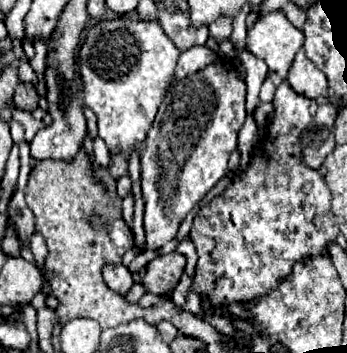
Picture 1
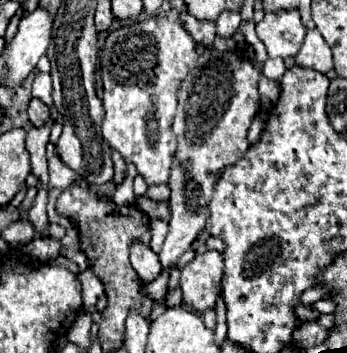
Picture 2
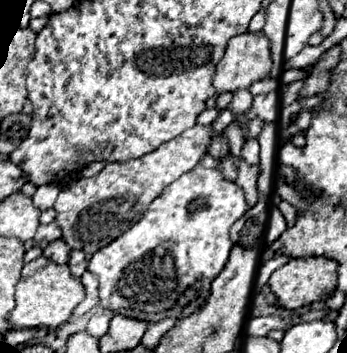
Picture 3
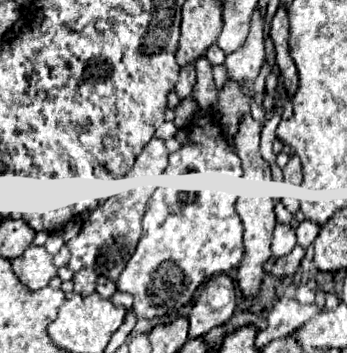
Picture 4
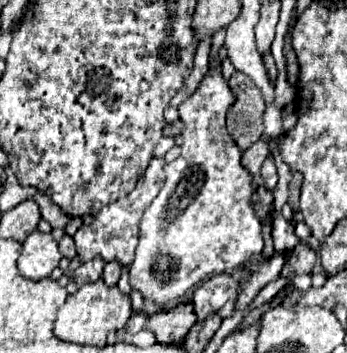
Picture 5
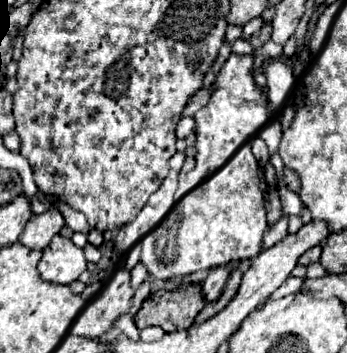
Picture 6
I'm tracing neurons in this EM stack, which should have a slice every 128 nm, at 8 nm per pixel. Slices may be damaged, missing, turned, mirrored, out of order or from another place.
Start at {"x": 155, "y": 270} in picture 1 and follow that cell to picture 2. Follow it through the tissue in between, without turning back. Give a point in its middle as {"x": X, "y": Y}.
{"x": 198, "y": 285}

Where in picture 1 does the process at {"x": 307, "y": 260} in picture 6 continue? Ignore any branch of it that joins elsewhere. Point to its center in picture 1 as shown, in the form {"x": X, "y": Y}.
{"x": 25, "y": 97}

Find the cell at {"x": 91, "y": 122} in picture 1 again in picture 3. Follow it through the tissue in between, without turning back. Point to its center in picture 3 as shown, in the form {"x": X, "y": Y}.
{"x": 248, "y": 175}

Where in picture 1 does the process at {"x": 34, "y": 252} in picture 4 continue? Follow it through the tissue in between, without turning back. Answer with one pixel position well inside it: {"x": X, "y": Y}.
{"x": 272, "y": 38}

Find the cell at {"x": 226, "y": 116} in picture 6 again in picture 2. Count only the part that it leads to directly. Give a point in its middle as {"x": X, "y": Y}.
{"x": 143, "y": 64}

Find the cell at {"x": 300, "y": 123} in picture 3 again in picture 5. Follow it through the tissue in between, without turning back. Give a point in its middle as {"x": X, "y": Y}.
{"x": 269, "y": 174}

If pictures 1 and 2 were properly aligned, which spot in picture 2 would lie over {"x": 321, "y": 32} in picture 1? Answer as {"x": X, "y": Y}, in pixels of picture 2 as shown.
{"x": 323, "y": 2}

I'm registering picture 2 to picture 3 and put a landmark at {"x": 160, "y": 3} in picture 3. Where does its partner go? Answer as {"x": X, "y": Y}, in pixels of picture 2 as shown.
{"x": 303, "y": 294}

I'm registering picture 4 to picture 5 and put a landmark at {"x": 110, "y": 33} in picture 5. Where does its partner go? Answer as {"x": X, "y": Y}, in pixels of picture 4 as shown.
{"x": 103, "y": 18}

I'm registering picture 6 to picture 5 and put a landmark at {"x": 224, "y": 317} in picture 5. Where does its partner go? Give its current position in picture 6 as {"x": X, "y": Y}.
{"x": 227, "y": 316}

